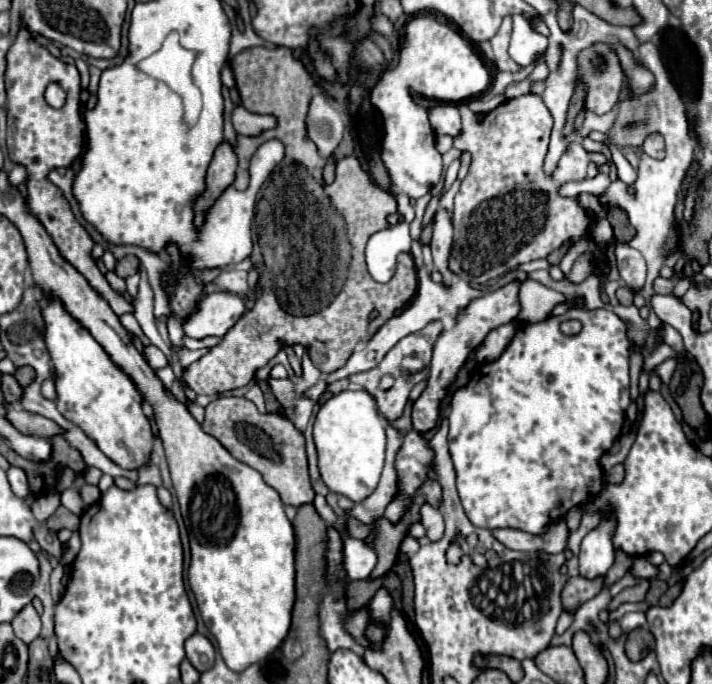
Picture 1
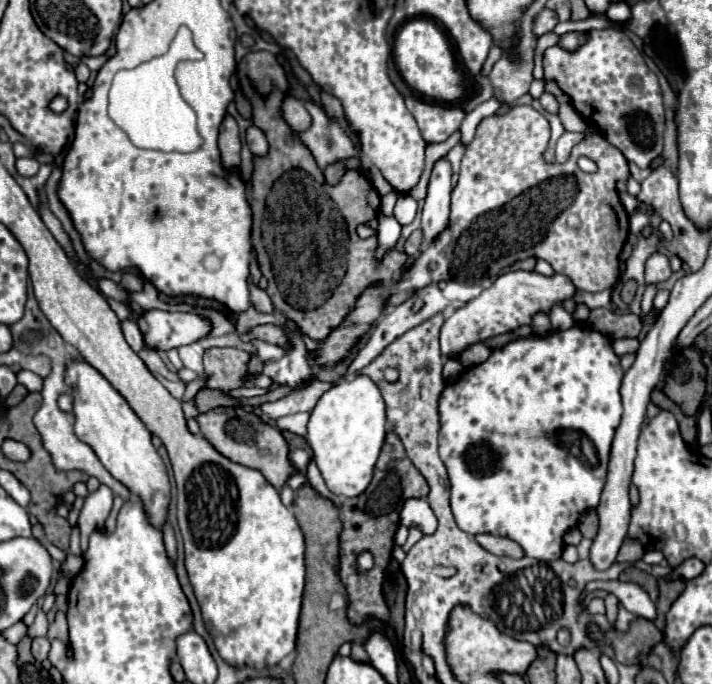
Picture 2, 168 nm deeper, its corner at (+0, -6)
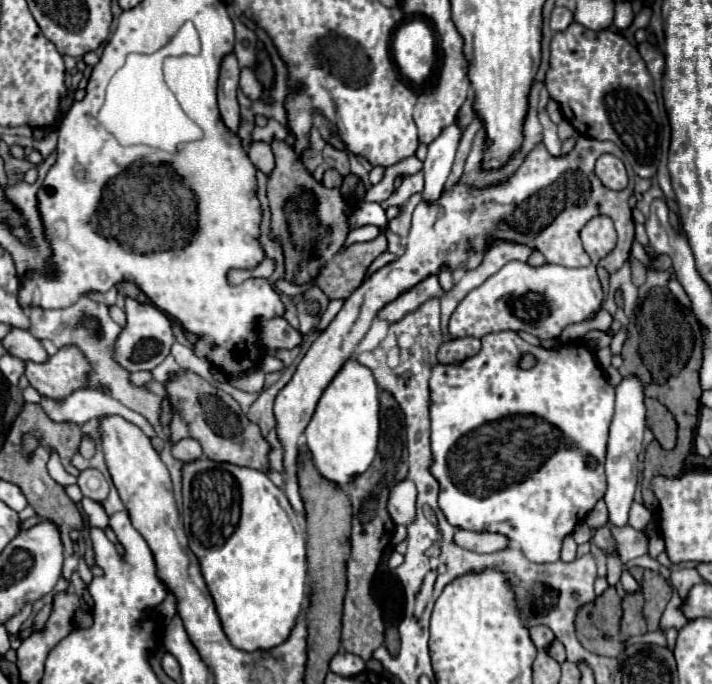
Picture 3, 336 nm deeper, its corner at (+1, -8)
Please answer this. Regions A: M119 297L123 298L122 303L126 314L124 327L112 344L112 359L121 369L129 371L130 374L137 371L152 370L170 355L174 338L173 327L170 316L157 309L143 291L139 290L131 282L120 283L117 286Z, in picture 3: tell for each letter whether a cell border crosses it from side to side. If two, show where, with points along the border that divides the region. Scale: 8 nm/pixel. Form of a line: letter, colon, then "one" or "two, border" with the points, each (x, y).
A: two, border (124, 299), (129, 297), (140, 302), (149, 302)

